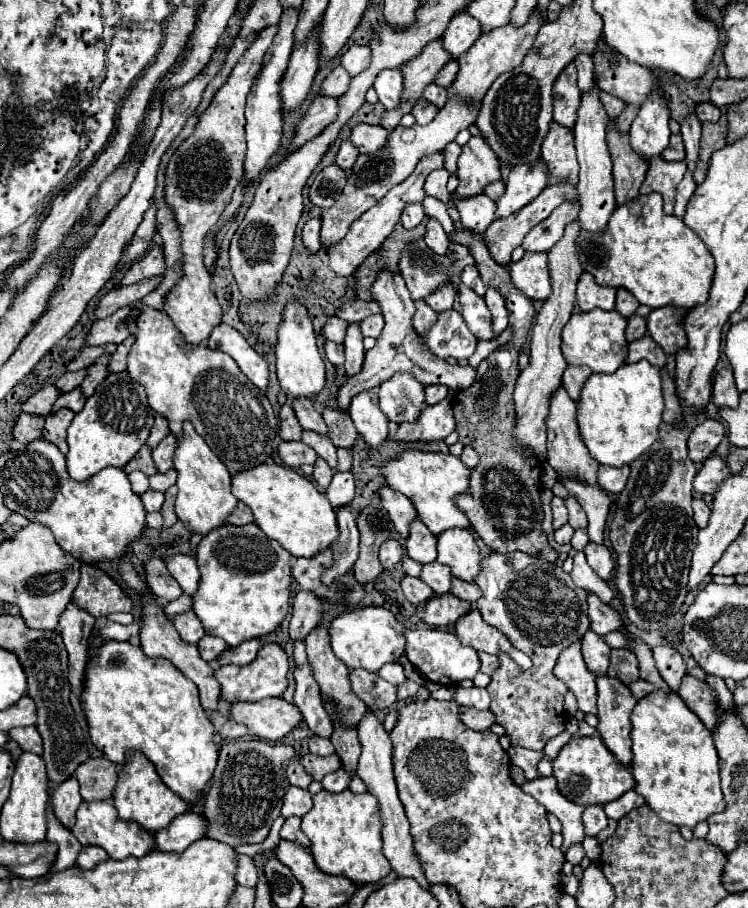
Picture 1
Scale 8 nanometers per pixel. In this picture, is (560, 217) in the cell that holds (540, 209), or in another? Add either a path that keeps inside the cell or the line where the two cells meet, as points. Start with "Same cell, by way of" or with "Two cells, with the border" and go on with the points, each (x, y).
Two cells, with the border (521, 247), (525, 236), (537, 224), (548, 218), (555, 208), (567, 202), (575, 203), (578, 201)

